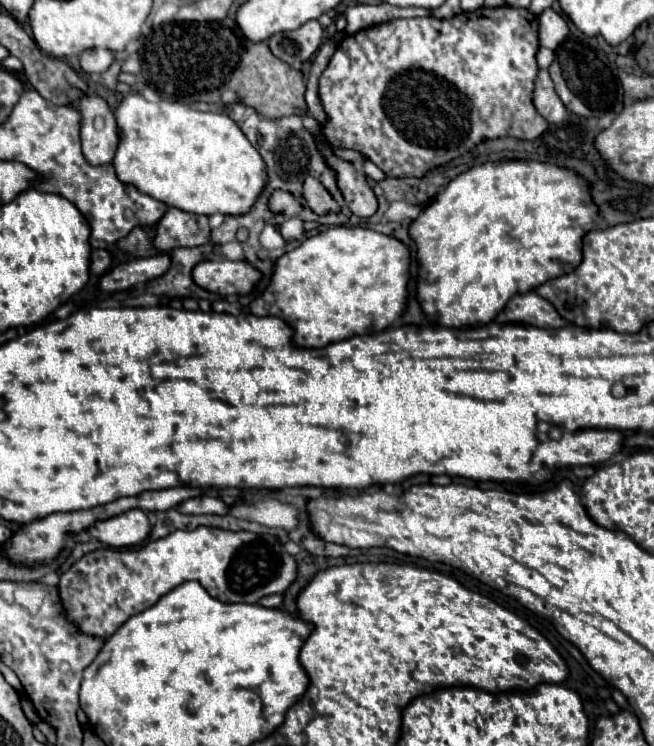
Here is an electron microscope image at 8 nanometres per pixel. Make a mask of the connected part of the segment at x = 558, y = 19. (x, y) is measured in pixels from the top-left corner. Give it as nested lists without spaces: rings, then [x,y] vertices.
[[[552,7],[544,9],[538,15],[538,23],[540,23],[540,47],[556,49],[570,31],[566,19],[560,13],[556,13]]]

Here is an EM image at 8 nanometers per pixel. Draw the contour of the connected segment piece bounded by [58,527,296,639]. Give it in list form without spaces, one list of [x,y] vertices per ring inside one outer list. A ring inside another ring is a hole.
[[[198,527],[194,531],[174,531],[164,539],[148,541],[134,549],[96,549],[86,553],[68,571],[60,575],[58,591],[66,619],[78,627],[80,633],[90,637],[108,639],[128,617],[152,607],[162,595],[172,591],[184,581],[198,581],[208,595],[222,603],[258,603],[258,599],[282,593],[296,577],[296,561],[288,553],[278,551],[280,543],[272,535],[232,533],[212,527]]]

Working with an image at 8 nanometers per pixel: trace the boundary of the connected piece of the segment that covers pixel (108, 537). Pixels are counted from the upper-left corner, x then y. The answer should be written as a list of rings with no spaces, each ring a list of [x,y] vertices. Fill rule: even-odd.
[[[140,509],[126,511],[112,519],[96,521],[92,527],[88,527],[88,533],[92,537],[96,537],[98,541],[102,541],[110,547],[138,545],[148,537],[148,531],[150,531],[148,515]]]

